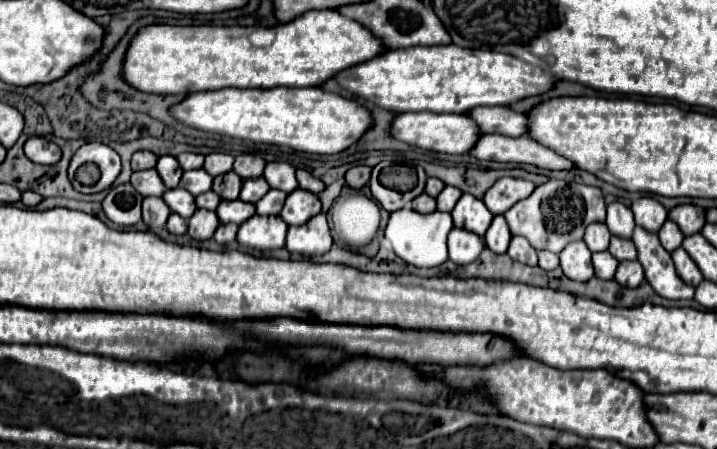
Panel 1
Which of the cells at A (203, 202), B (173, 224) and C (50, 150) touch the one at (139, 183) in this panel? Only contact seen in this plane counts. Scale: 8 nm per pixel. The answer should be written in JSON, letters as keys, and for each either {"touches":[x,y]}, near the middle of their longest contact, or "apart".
{"A":"apart","B":"apart","C":"apart"}

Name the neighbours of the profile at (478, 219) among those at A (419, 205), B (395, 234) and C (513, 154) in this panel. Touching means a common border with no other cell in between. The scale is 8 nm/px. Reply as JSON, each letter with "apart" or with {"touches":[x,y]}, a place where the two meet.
{"A":"apart","B":{"touches":[452,219]},"C":"apart"}

